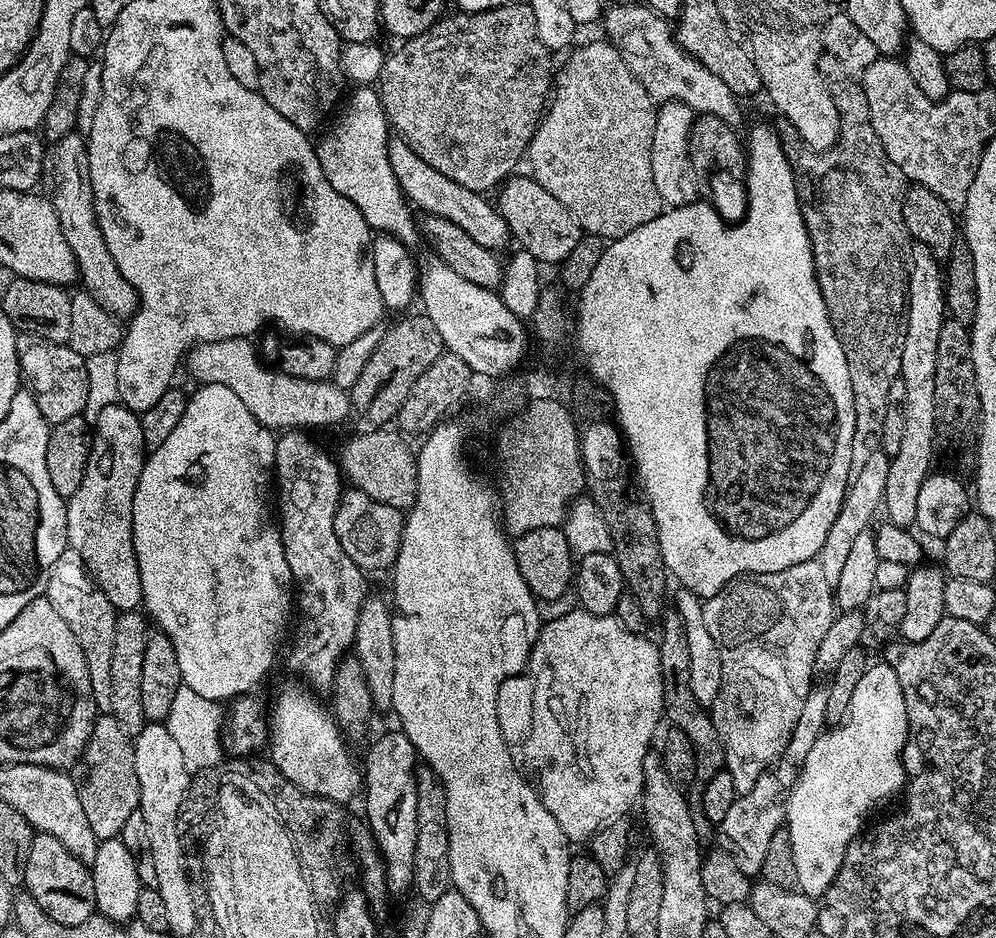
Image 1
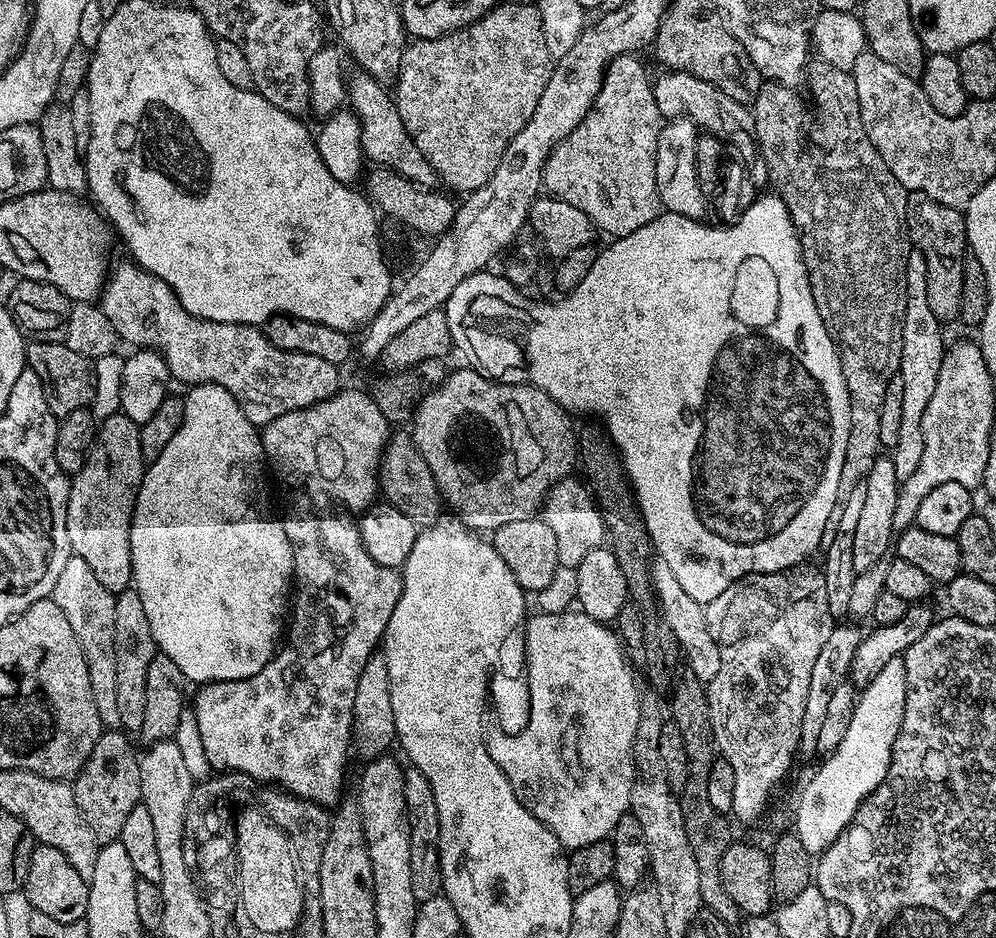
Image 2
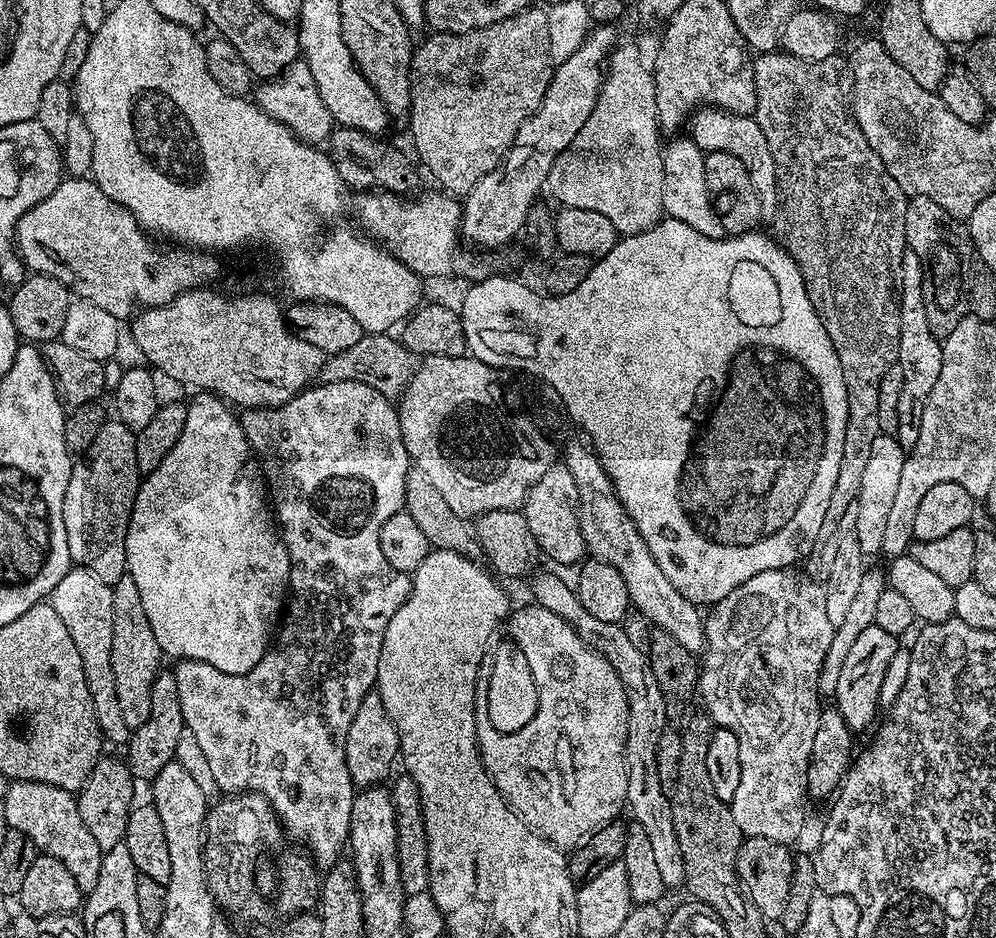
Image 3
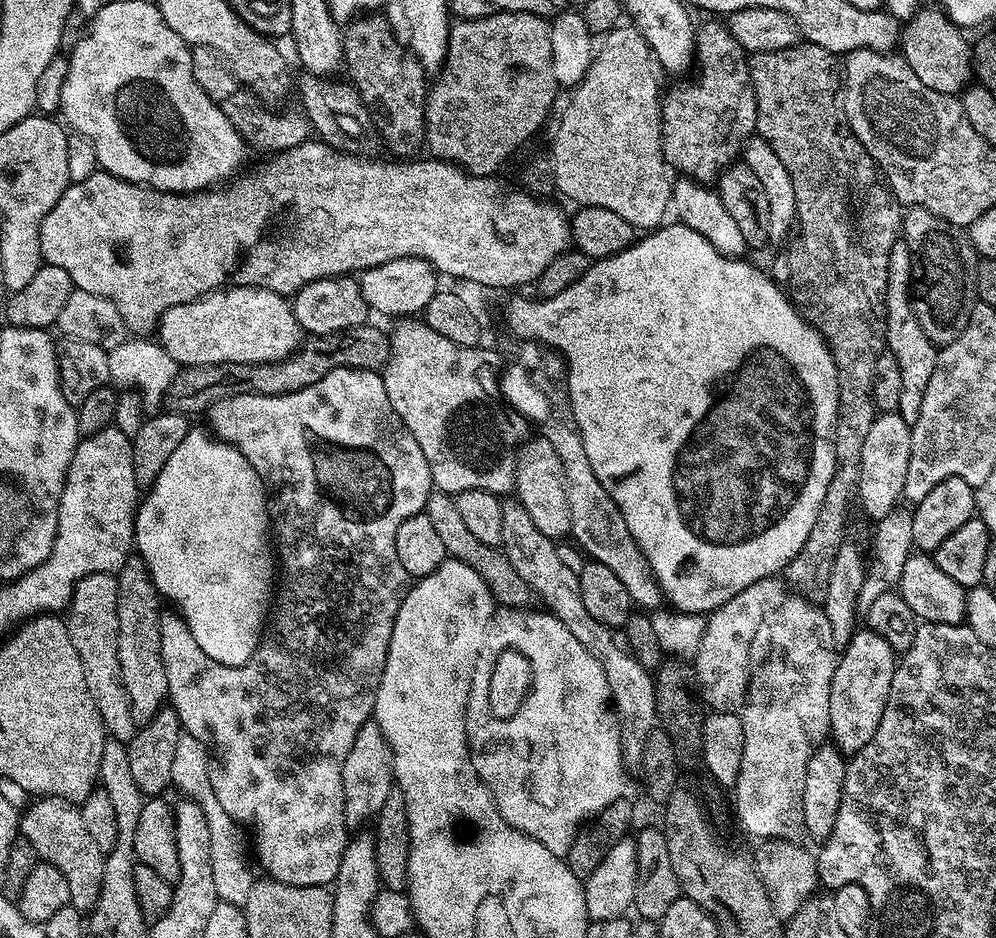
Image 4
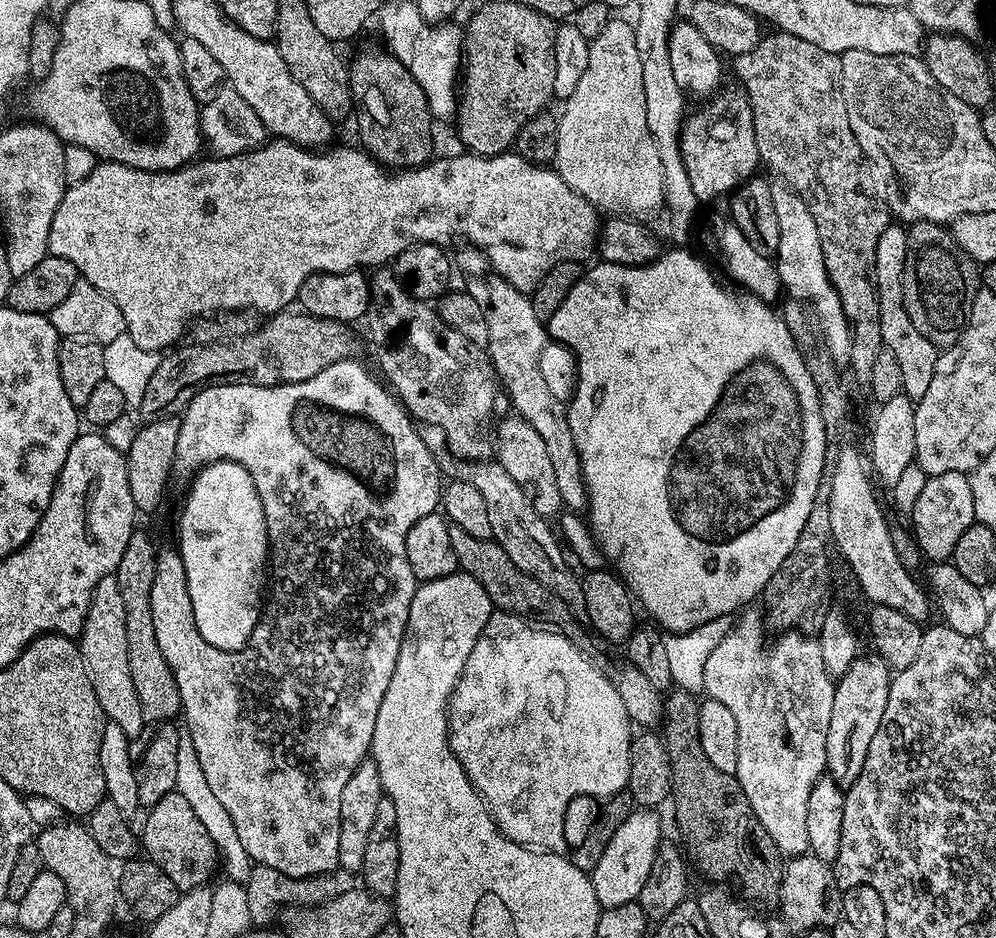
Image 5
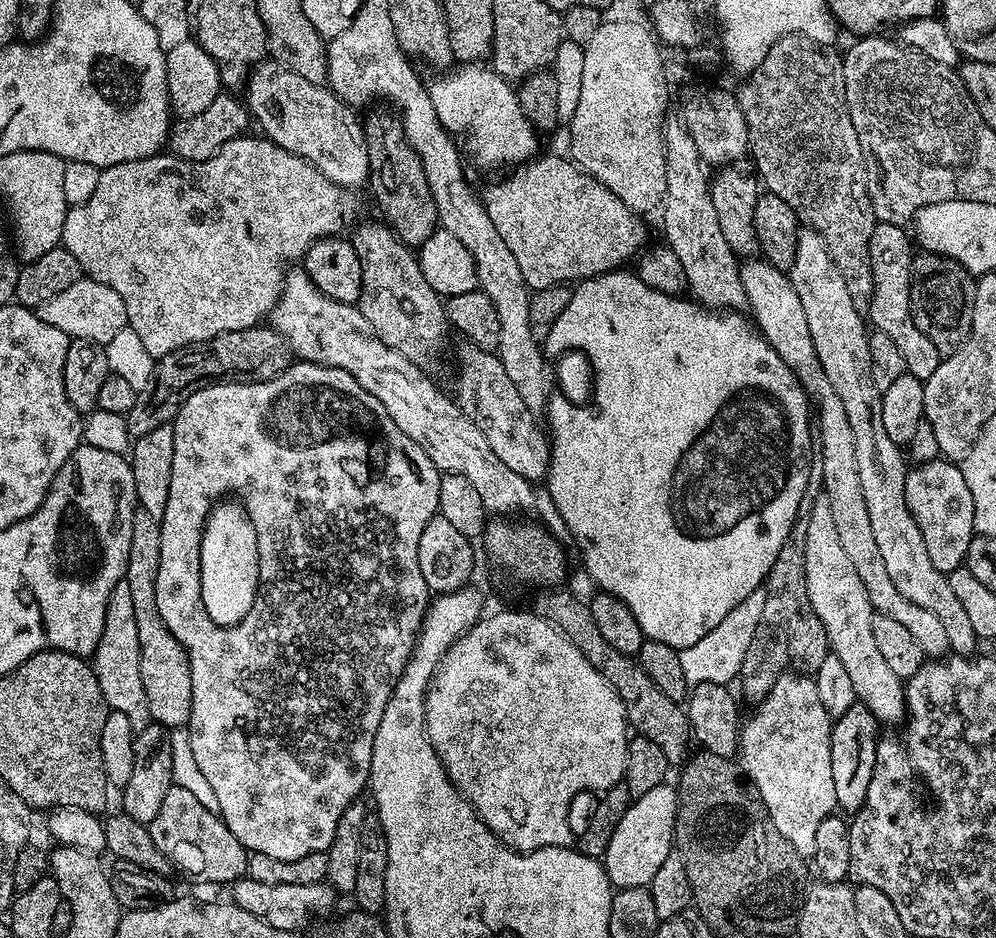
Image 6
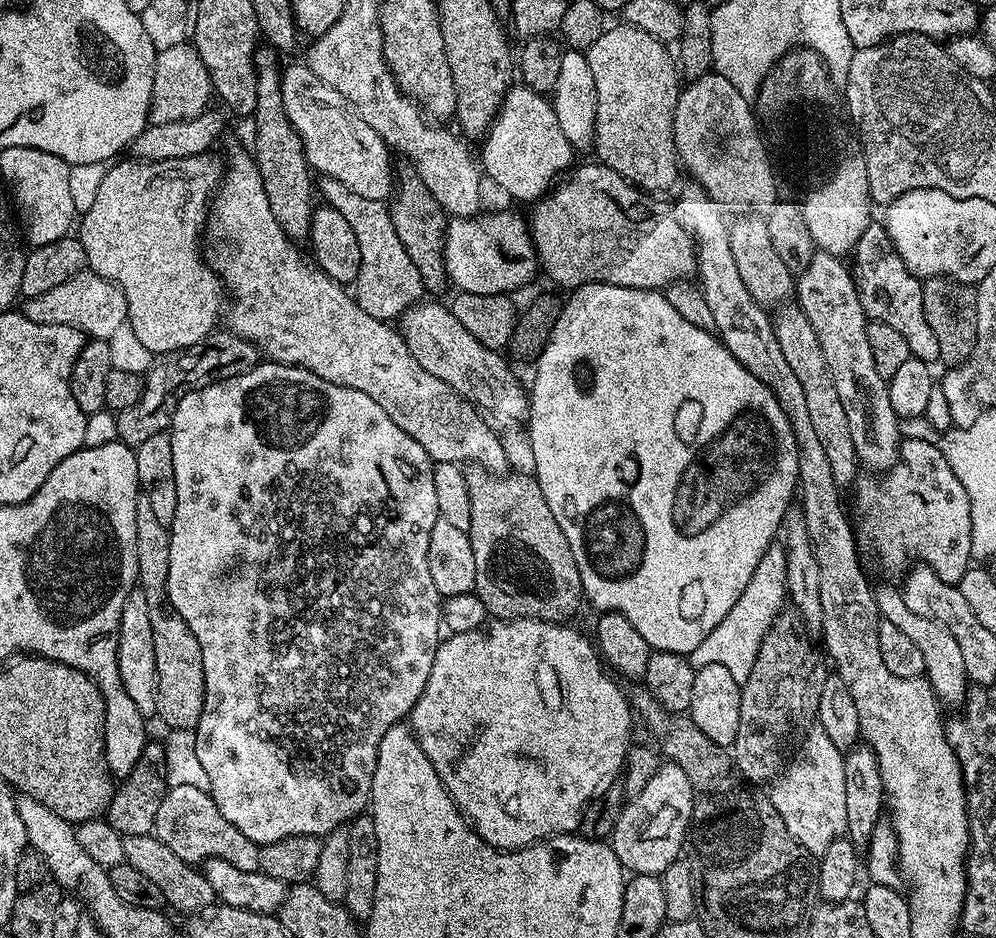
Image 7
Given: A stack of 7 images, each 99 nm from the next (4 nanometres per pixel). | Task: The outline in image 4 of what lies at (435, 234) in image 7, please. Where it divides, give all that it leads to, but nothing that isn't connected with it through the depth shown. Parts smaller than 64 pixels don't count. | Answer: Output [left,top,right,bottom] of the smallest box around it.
[342,14,426,158]

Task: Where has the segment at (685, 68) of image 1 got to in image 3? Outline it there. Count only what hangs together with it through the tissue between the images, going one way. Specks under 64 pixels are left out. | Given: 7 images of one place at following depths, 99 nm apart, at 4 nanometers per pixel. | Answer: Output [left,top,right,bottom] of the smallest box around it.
[690,106,778,218]

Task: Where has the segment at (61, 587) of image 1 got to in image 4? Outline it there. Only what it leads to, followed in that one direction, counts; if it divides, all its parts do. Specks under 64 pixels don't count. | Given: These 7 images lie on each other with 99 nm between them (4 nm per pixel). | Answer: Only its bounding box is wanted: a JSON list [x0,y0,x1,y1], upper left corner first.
[66,572,138,740]

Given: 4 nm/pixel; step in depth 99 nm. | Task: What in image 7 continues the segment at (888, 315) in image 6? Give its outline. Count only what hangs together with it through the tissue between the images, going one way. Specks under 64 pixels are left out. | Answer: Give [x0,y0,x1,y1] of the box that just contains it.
[854,222,940,365]

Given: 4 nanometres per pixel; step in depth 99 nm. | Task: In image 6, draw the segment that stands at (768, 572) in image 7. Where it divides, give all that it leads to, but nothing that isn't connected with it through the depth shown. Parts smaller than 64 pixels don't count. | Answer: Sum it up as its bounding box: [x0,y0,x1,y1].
[679,587,766,686]

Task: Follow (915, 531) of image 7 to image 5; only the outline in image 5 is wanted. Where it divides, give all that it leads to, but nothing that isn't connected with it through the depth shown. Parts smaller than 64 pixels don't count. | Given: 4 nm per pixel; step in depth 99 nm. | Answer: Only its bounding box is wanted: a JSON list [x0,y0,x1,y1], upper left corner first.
[910,472,977,561]

